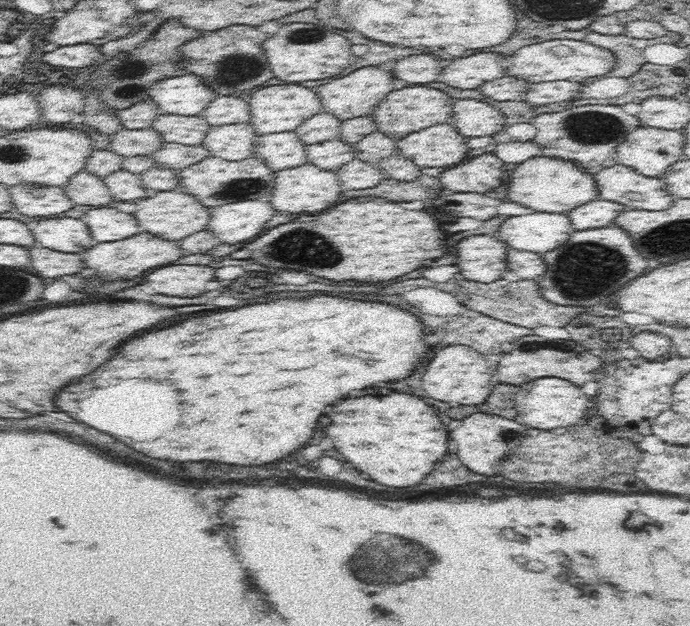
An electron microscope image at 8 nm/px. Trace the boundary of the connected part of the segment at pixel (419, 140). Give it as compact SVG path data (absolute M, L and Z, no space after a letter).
M452 122L435 124L395 141L398 152L416 166L446 168L466 159L468 137L462 136Z

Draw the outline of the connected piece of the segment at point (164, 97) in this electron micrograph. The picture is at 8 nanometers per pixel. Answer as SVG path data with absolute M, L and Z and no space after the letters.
M190 73L155 82L149 90L149 98L159 106L164 114L199 115L216 97L215 92L204 84L201 76Z

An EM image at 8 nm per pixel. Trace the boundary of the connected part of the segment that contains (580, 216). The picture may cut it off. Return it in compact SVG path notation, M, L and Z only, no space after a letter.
M596 198L566 213L577 231L612 226L614 219L624 211L625 206L622 204Z

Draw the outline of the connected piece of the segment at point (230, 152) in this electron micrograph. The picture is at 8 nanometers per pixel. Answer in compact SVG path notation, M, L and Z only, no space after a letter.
M250 123L224 124L211 127L201 145L213 157L239 161L254 154L257 136Z

